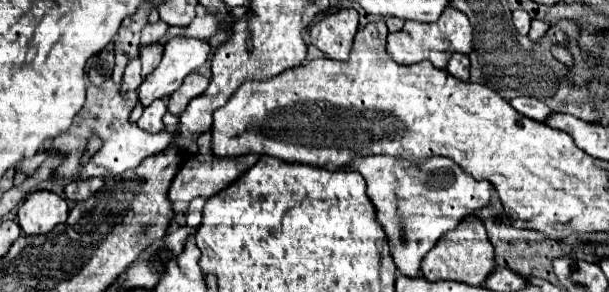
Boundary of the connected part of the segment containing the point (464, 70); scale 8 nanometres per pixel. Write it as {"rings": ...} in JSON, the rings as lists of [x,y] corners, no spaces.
{"rings":[[[453,53],[453,57],[449,59],[449,65],[447,65],[447,71],[457,79],[467,81],[469,79],[469,57],[461,55],[461,53]]]}

